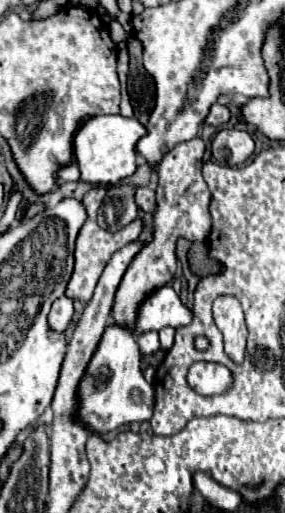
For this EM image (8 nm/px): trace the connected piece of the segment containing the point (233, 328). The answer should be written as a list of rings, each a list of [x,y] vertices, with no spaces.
[[[219,296],[213,302],[213,320],[223,334],[227,356],[241,364],[245,356],[247,326],[243,320],[243,308],[233,296]]]

